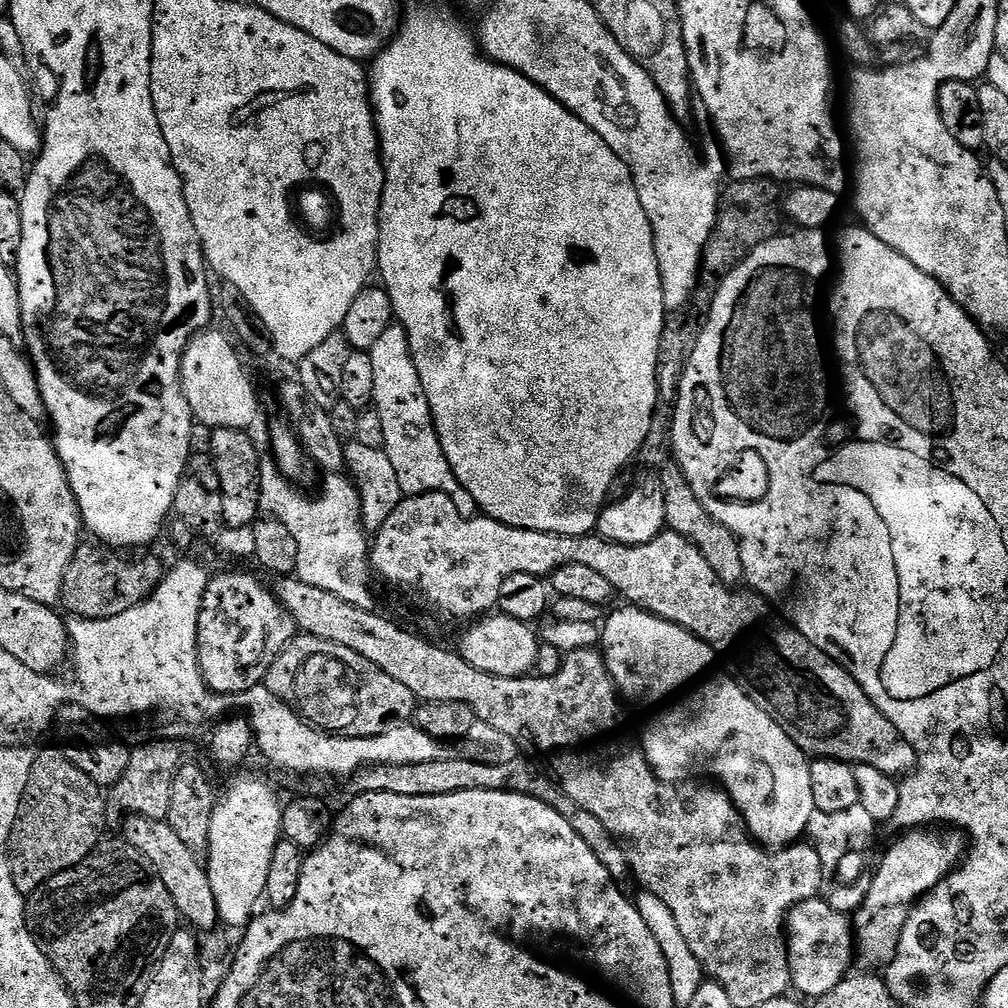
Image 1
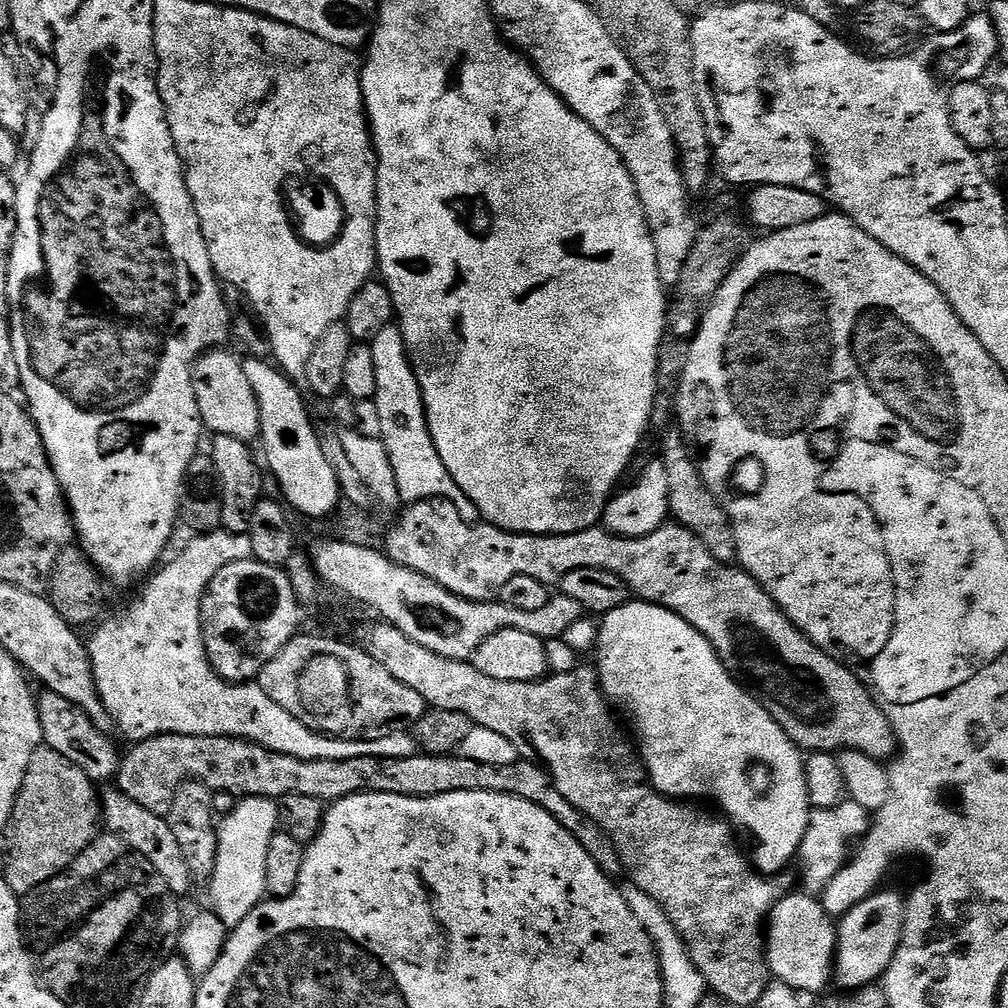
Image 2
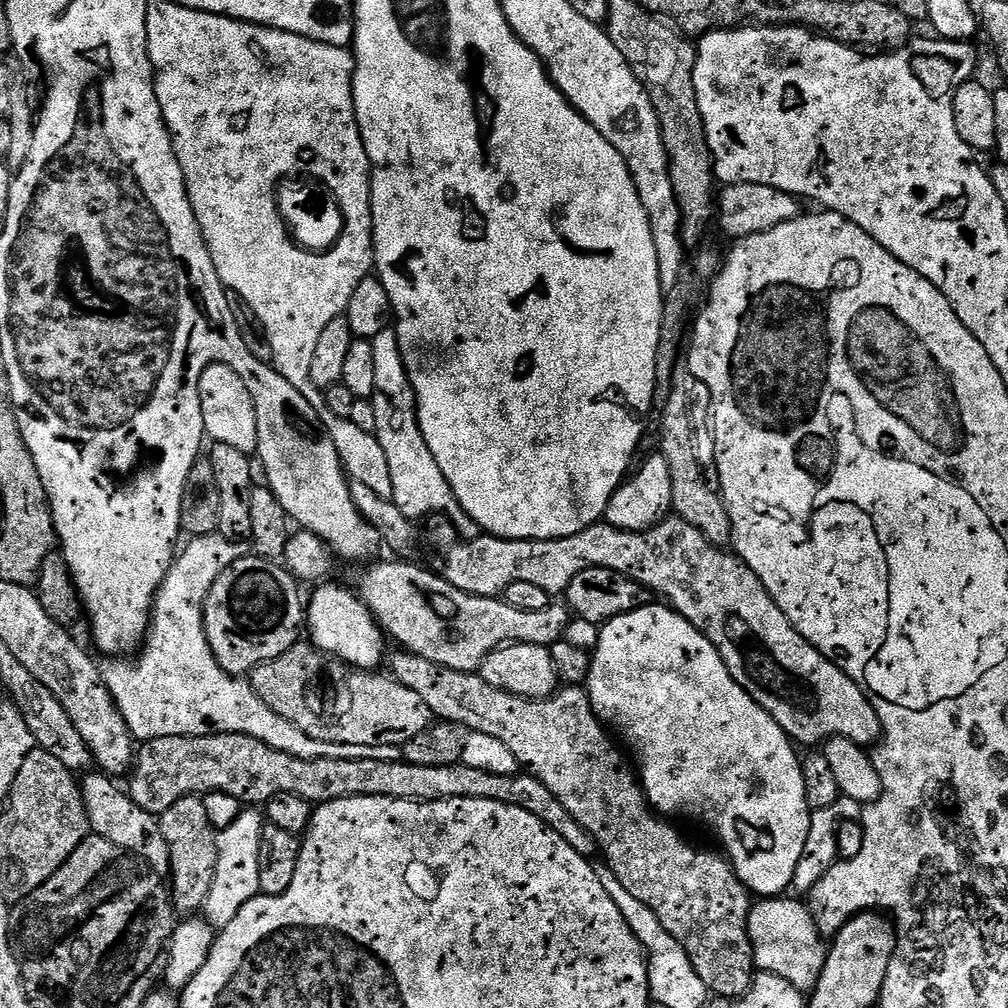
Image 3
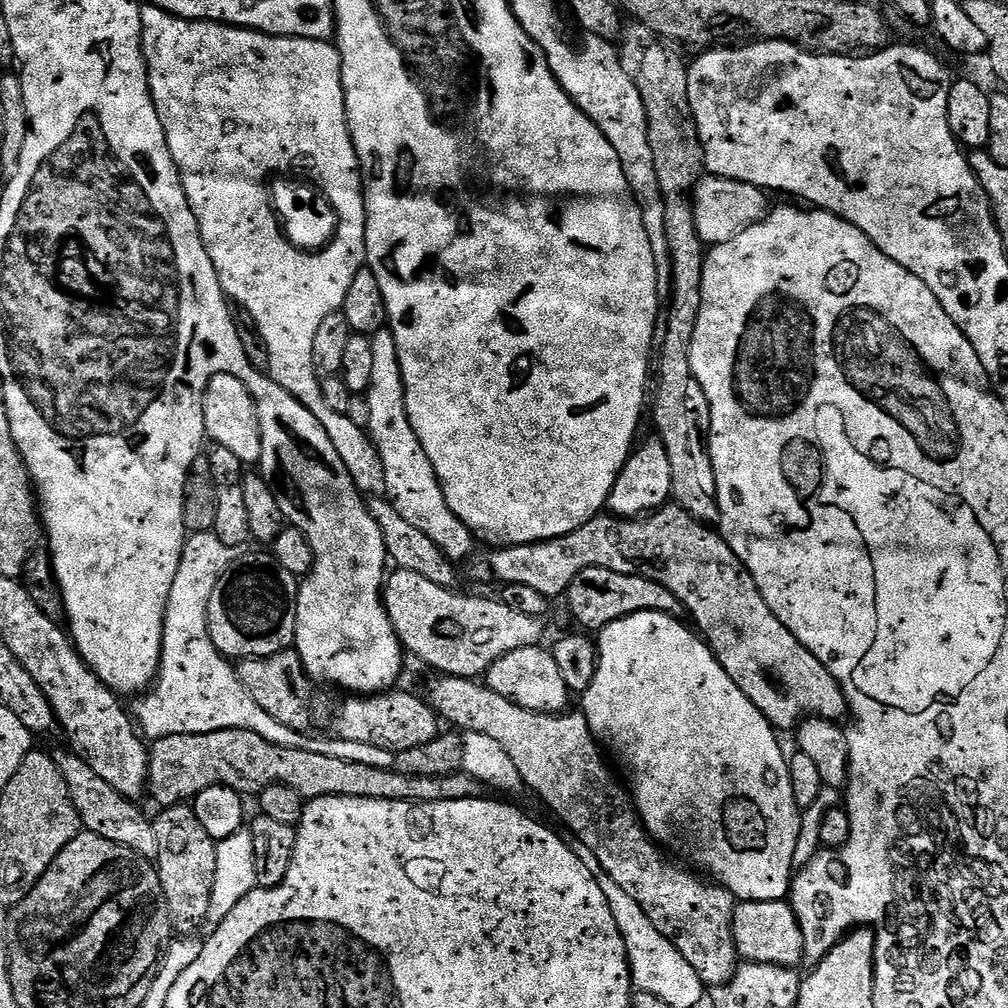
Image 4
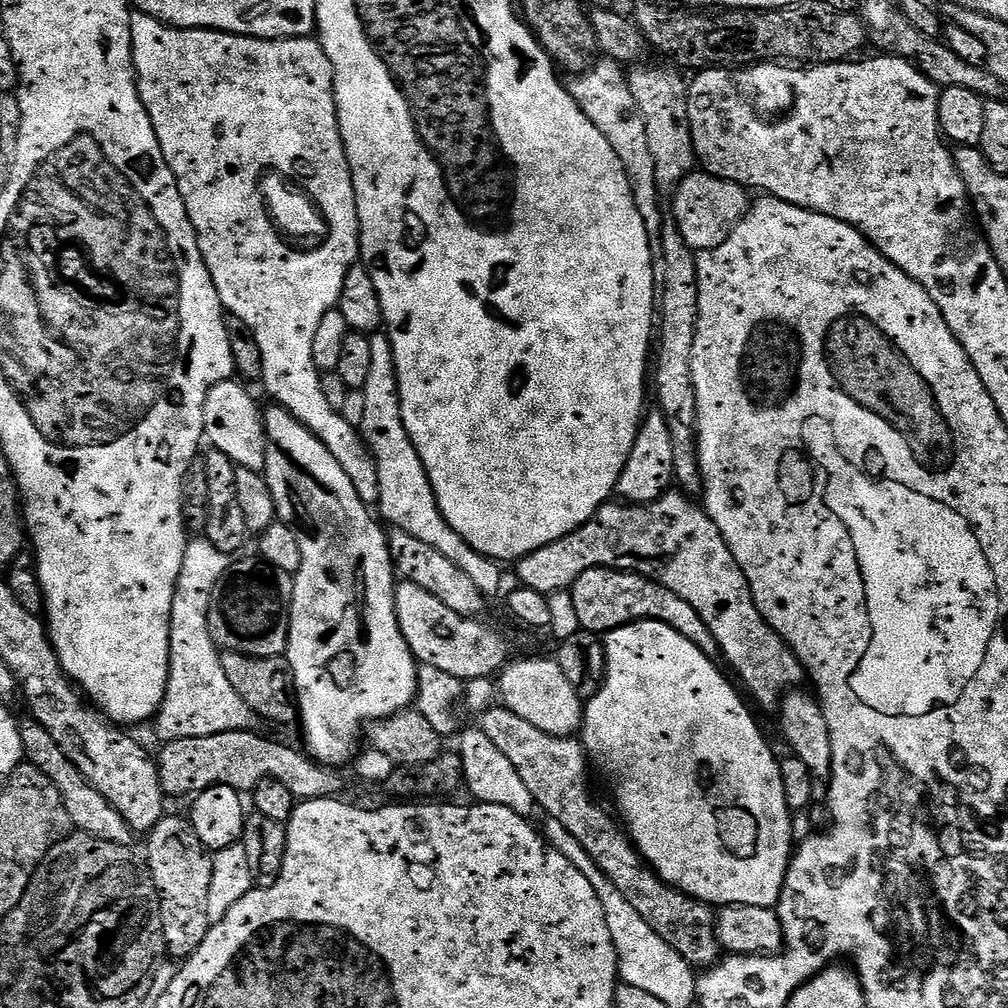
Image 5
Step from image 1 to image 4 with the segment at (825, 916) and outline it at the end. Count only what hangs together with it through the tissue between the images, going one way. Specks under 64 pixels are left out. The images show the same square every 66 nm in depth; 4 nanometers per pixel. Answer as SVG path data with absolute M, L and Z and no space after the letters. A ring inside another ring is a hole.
M787 899L758 902L745 900L737 903L732 915L732 937L736 943L736 955L741 961L753 964L776 964L780 968L797 967L796 963L804 960L804 939L798 918L794 914L791 903Z

